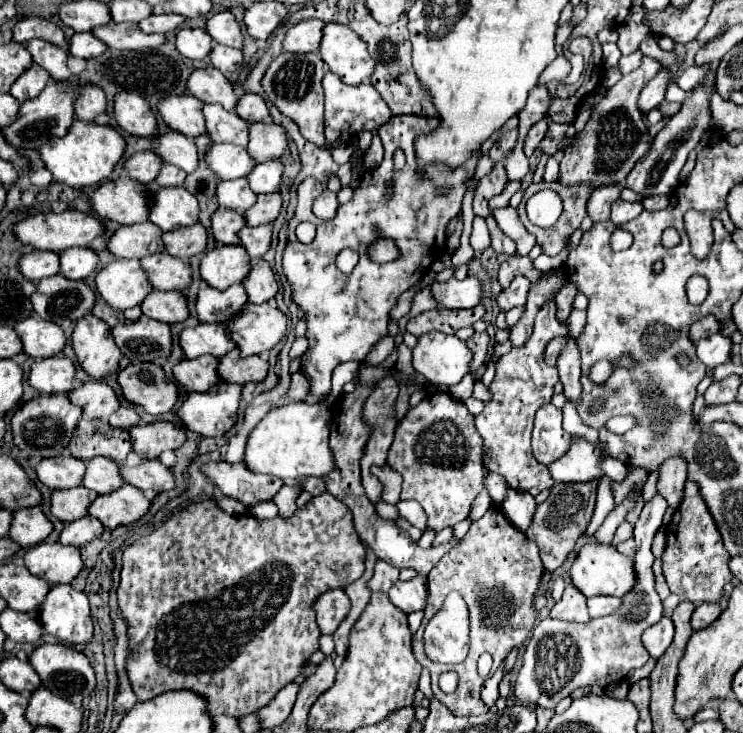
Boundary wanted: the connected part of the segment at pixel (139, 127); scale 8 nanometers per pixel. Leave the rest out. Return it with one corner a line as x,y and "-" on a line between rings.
121,92
115,96
115,120
117,124
141,138
157,136
157,120
143,96
135,96
135,92

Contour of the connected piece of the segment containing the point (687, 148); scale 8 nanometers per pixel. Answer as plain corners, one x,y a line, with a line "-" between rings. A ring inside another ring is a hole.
711,70
707,74
707,78
701,82
701,86
693,88
687,96
687,100
683,102
683,108
679,114
675,114
667,126
653,138
653,146
651,150
643,156
643,160
639,160
635,164
635,168
631,170
631,174
627,176
625,186
631,188
635,194
649,198
649,196
657,196
657,194
671,194
673,188
679,182
679,172
687,160
687,154
697,146
705,126
711,120
709,114
709,96
713,92
713,80
715,80
715,70

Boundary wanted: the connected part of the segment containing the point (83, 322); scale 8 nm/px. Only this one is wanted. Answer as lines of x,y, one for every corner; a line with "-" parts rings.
85,316
77,322
73,330
73,350
79,366
95,380
119,372
121,352
111,340
111,328
95,316

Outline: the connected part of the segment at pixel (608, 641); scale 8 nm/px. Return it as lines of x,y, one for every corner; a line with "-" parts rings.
655,494
643,508
637,524
635,524
635,570
637,570
637,584
635,588
623,598
623,606
605,618
595,618
585,624
577,622
563,622
555,618
543,618
539,626
533,630
529,646
525,648
523,668
519,670
515,682
515,698
523,704
539,704
545,708
555,708
557,702
569,696
579,686
601,686
605,688
611,682
619,682
627,676
627,672
641,668
649,654
641,644
641,634
645,628
653,626
661,620
661,600
655,592
653,580
653,554
651,542
655,532
659,530
663,516
667,510
667,500

